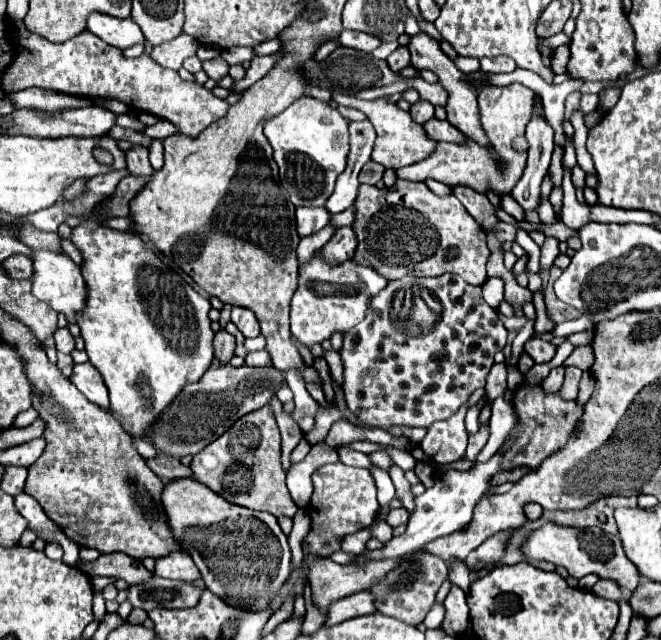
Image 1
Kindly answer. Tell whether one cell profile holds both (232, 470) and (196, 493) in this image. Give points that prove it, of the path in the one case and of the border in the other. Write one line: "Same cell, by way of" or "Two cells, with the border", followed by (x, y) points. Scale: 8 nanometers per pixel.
Two cells, with the border (193, 477), (231, 504), (237, 504), (237, 506), (243, 506), (243, 508), (257, 510), (258, 512), (269, 512), (278, 519)

